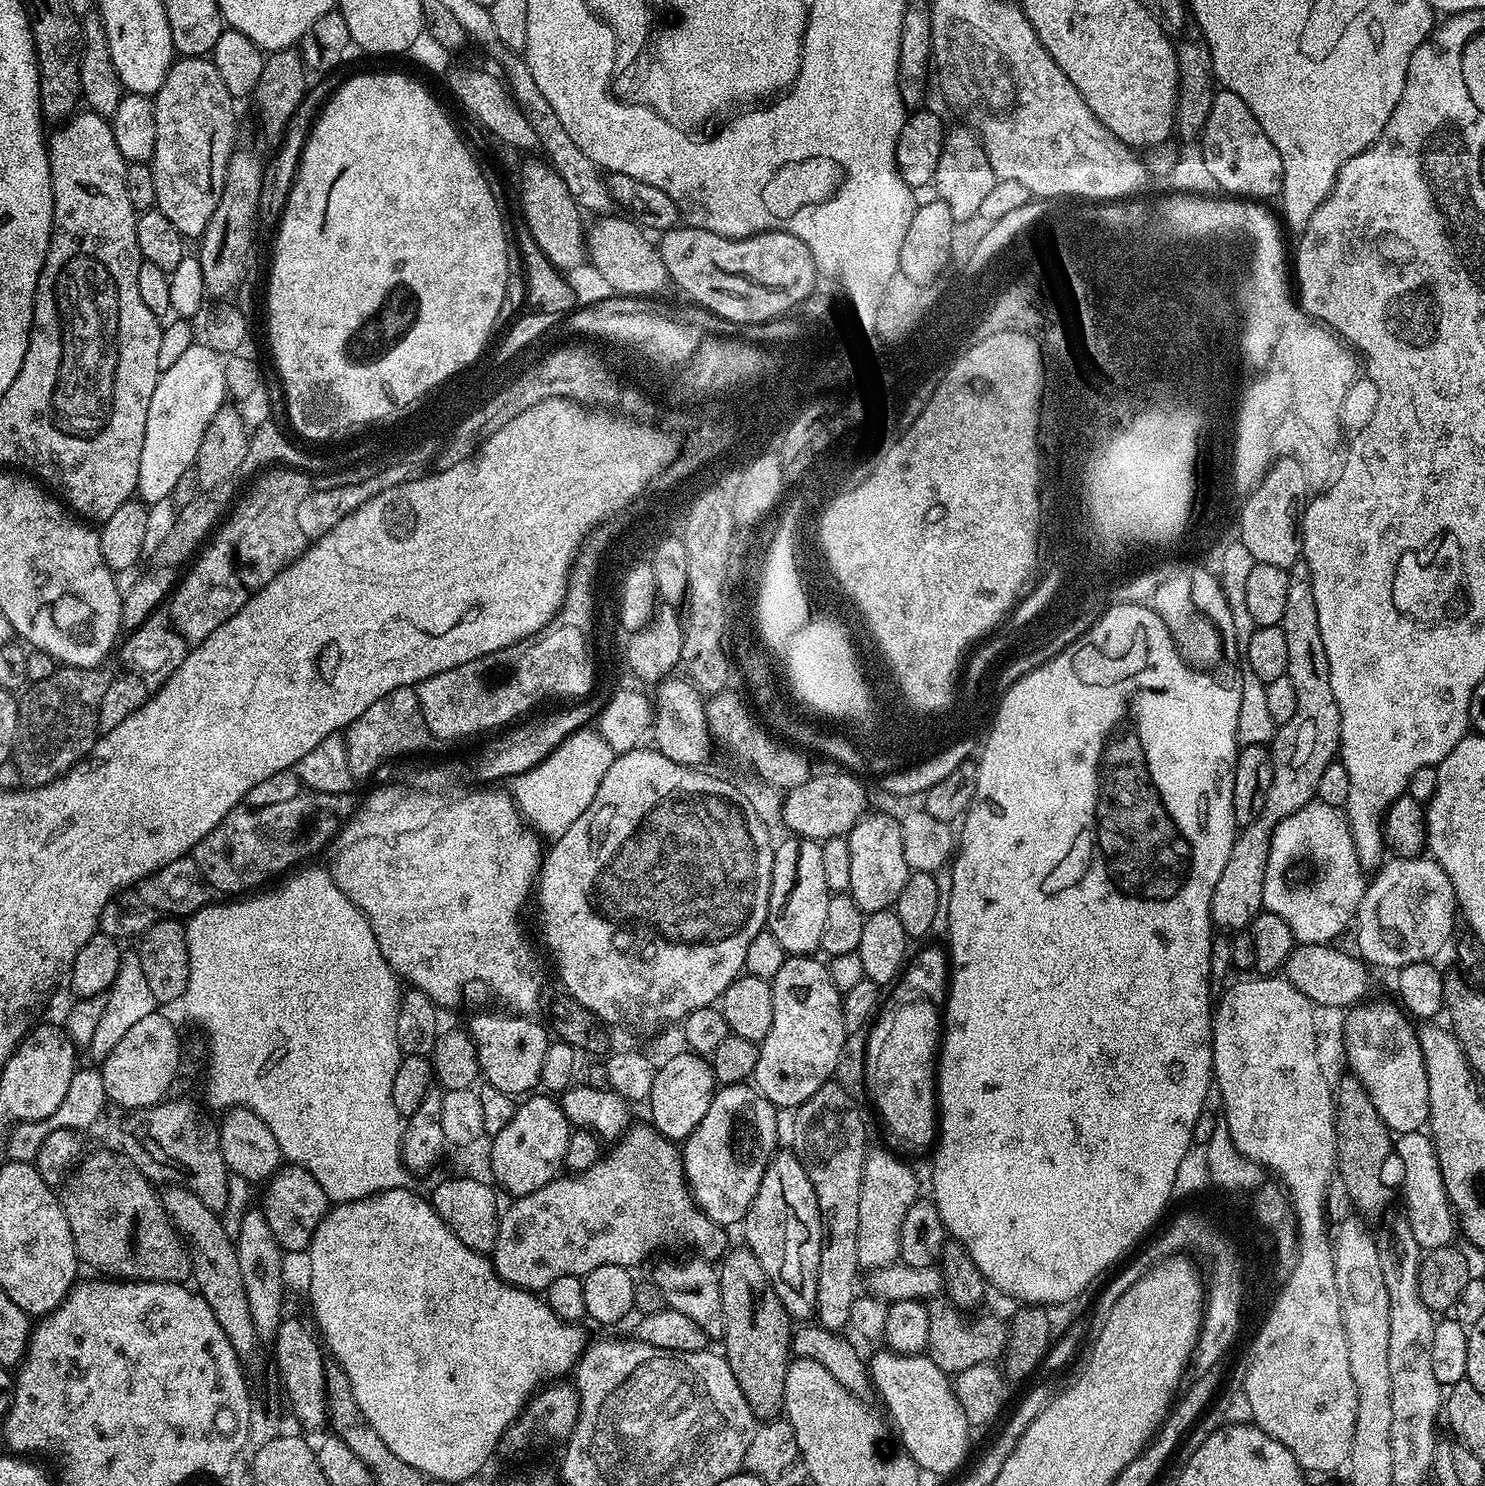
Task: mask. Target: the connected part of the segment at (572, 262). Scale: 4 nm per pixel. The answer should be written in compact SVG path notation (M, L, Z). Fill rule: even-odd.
M525 159L520 167L520 212L522 222L538 242L538 250L550 258L555 268L573 270L581 267L586 260L586 224L580 221L582 210L574 202L566 182L543 159Z

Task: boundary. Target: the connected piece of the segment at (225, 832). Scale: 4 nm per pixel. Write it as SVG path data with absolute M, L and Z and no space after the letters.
M309 791L290 802L272 806L235 808L194 850L194 859L217 893L248 892L267 880L291 870L295 864L327 849L348 823L349 813L340 812L341 795Z

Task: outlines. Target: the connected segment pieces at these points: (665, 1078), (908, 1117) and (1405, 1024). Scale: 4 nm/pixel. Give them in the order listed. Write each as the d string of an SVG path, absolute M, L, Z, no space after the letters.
M691 1050L683 1051L657 1067L654 1086L646 1101L646 1107L652 1111L650 1117L652 1127L673 1142L687 1140L698 1126L698 1122L706 1118L706 1110L710 1110L710 1102L718 1087L711 1063Z
M909 1000L895 1007L885 1020L877 1019L871 1025L871 1039L864 1055L866 1096L876 1103L885 1126L898 1139L924 1148L938 1136L938 1041L942 1016L930 1000Z
M1361 1002L1355 1008L1347 1009L1344 1020L1344 1052L1348 1055L1351 1075L1362 1082L1366 1094L1370 1094L1370 1102L1374 1102L1374 1110L1382 1114L1382 1122L1393 1133L1418 1132L1427 1125L1430 1090L1426 1082L1426 1062L1422 1058L1422 1046L1416 1037L1417 1029L1413 1021L1395 1003L1368 1004Z

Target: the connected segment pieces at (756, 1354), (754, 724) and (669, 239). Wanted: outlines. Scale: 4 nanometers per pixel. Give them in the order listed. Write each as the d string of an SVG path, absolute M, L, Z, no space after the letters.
M747 1246L739 1247L725 1251L718 1264L724 1315L722 1355L734 1370L734 1378L738 1378L738 1386L742 1386L742 1394L746 1394L757 1421L765 1422L777 1419L784 1406L784 1379L790 1363L794 1321L778 1302L762 1262Z
M732 690L709 695L704 705L704 717L708 719L708 729L712 732L713 741L719 747L721 744L730 755L737 756L742 763L749 764L770 787L787 790L802 786L802 782L808 780L810 769L807 758L809 757L803 751L781 742L775 735L770 734L754 715L745 697L743 700Z
M675 226L661 231L658 238L658 251L668 271L668 279L685 292L687 299L700 305L731 323L765 323L776 317L791 313L796 305L801 305L809 295L817 291L818 273L806 242L794 234L785 232L760 232L757 236L747 236L741 240L731 240L714 234L710 230L691 226Z

